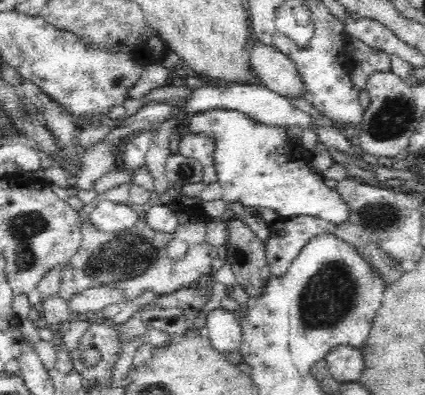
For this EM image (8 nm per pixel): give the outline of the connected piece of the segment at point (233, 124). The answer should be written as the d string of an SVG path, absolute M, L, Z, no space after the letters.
M218 107L192 113L184 134L188 134L188 131L203 132L215 139L215 155L220 158L216 164L218 182L225 191L223 200L227 204L238 202L247 209L268 208L278 213L280 219L308 215L311 218L318 217L334 224L346 222L350 216L350 204L336 188L326 186L326 177L312 162L313 152L304 147L302 138L288 136L287 128L289 126L267 126L236 109Z

